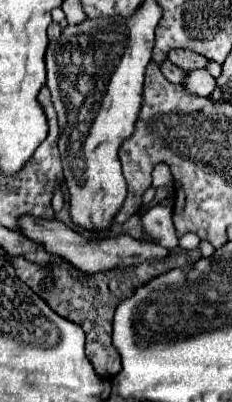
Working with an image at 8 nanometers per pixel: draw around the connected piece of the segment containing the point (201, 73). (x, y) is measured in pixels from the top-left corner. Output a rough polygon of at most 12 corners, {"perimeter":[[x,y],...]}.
{"perimeter":[[204,69],[188,71],[184,87],[210,95],[216,79]]}

